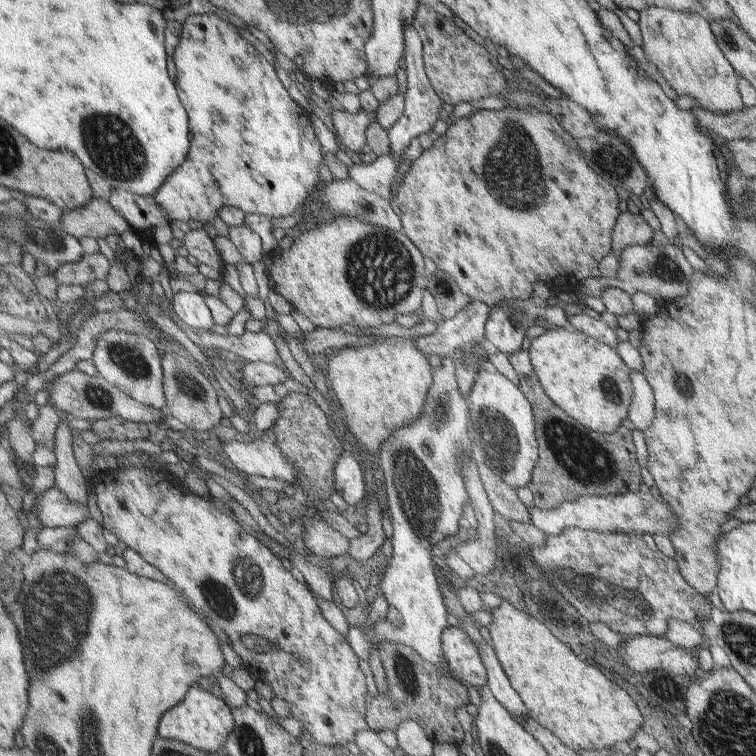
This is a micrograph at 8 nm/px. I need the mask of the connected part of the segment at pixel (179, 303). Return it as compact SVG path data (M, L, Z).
M199 292L173 294L170 304L173 305L177 316L190 327L211 330L215 326L213 314Z

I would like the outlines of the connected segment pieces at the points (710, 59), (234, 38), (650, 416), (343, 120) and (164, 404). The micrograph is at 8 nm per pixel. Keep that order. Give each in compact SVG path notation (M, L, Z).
M650 6L638 12L637 24L642 36L641 49L649 62L662 74L665 82L677 93L689 95L703 107L705 111L730 113L743 108L738 86L738 75L735 68L724 57L716 37L712 33L711 23L704 16L691 11L672 11L661 7Z
M217 14L191 15L183 24L182 33L180 34L179 46L175 48L175 66L179 72L179 80L177 86L181 86L181 100L185 102L185 108L189 110L189 118L193 118L193 144L192 152L188 160L183 166L173 173L159 192L154 196L156 203L168 214L170 220L179 220L179 222L189 222L189 220L197 220L202 224L213 222L215 217L220 216L220 210L223 207L239 207L247 215L261 215L271 218L283 218L289 216L291 212L295 212L299 206L303 208L303 202L307 198L307 194L315 188L317 180L319 180L319 164L321 164L321 146L313 134L313 128L305 116L305 111L289 97L287 90L281 86L275 66L261 56L261 52L255 50L255 46L251 42L247 42L241 30L219 18Z
M631 370L630 383L632 397L627 418L633 422L635 429L645 432L654 419L654 396L643 374Z
M329 107L329 116L331 117L335 128L335 140L337 144L341 143L342 148L347 147L352 152L359 152L361 146L365 144L365 128L376 120L375 111L364 111L363 109L349 113L347 111L334 111Z
M115 330L106 332L98 340L93 363L99 375L105 377L125 394L132 396L141 404L167 412L168 402L164 387L163 366L161 366L162 355L153 341L147 335L137 333Z

